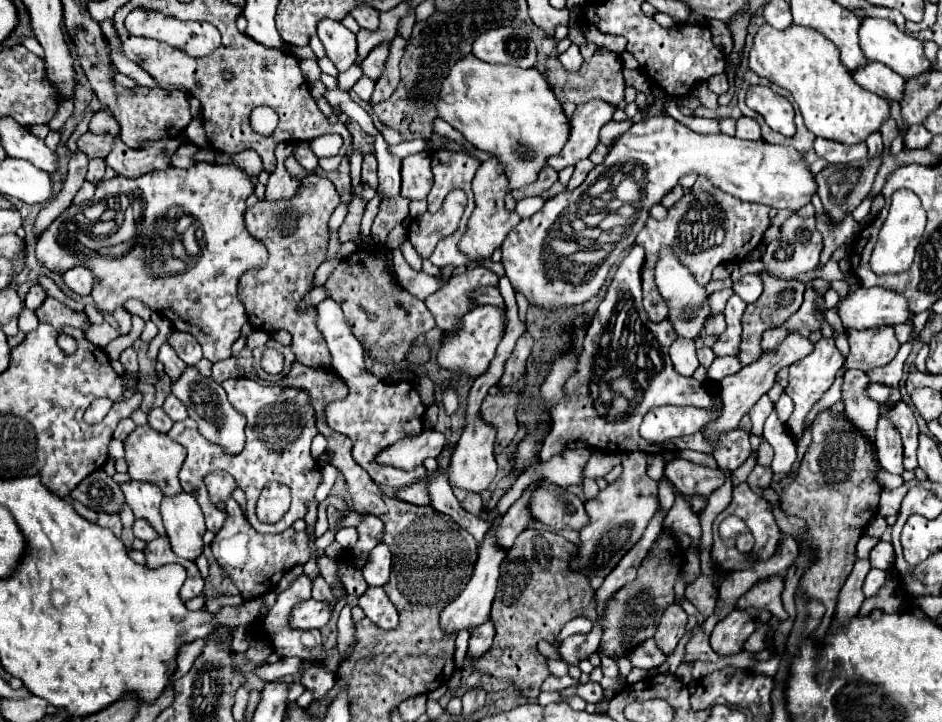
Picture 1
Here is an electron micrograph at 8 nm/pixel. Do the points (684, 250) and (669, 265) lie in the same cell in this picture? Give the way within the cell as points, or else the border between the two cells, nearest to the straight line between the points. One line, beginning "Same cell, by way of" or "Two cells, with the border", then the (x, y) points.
Two cells, with the border (659, 291), (655, 282), (655, 268), (663, 248), (668, 248), (679, 259), (679, 262), (691, 271), (695, 279)

